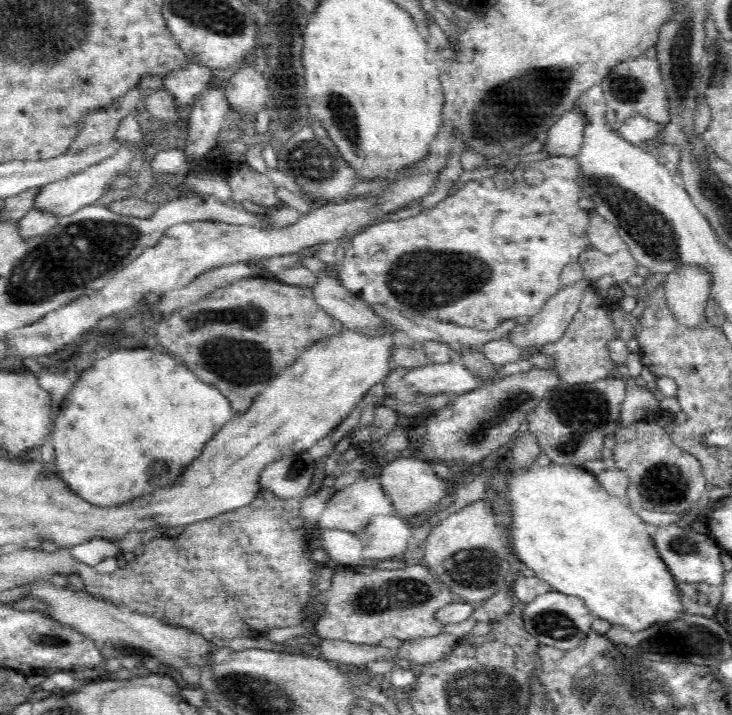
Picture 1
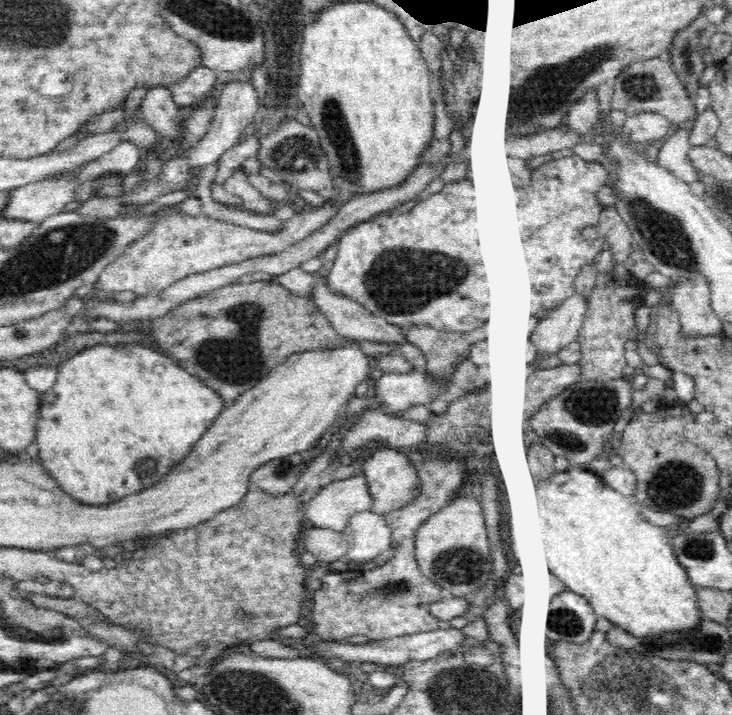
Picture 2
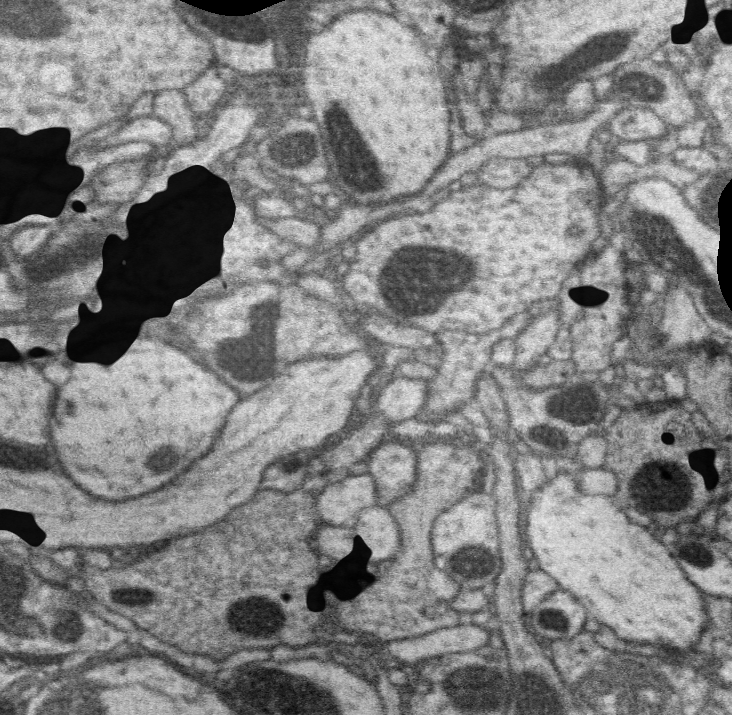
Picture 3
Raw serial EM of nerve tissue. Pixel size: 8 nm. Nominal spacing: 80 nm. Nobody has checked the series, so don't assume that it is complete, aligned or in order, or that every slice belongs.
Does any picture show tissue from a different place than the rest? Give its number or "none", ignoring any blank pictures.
none

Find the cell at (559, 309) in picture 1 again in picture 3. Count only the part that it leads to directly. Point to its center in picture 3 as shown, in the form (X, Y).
(535, 340)

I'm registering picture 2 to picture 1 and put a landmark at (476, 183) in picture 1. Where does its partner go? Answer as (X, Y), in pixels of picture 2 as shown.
(458, 184)

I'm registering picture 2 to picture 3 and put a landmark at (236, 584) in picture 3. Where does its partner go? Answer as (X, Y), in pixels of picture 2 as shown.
(222, 585)

